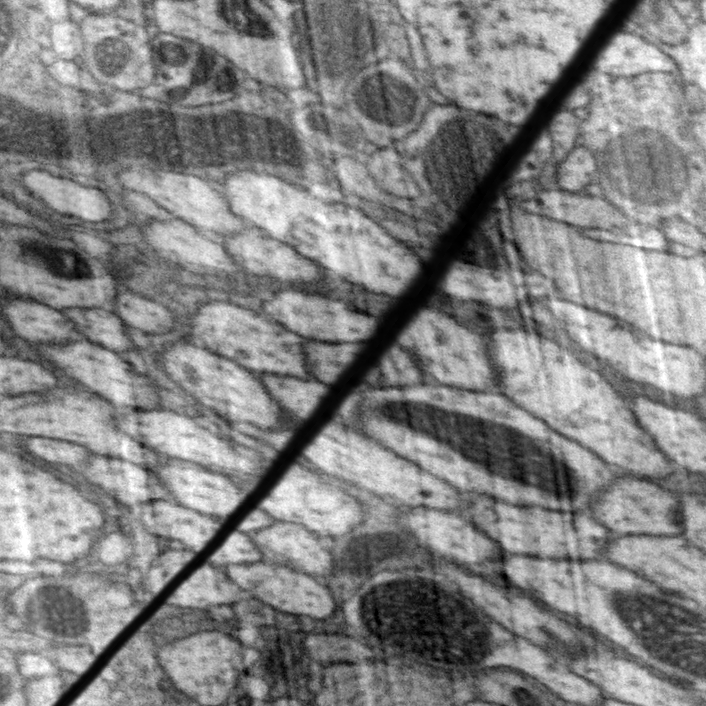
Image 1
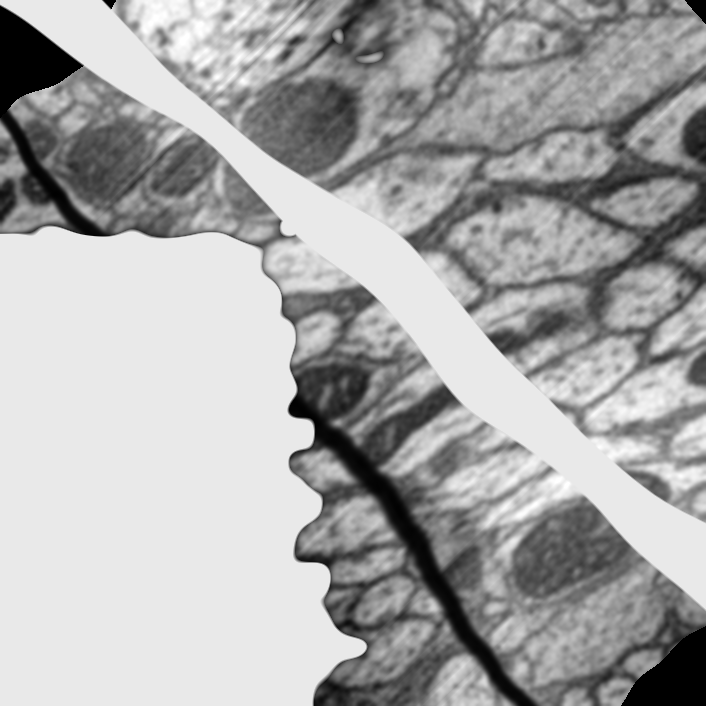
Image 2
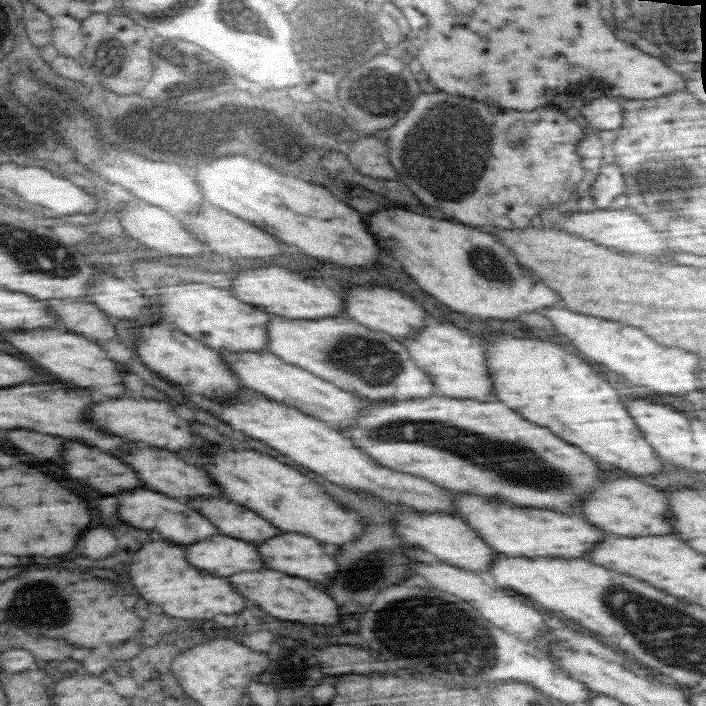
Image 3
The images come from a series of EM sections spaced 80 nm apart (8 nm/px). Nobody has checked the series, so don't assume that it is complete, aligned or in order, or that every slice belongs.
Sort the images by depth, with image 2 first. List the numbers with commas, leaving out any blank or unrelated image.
2, 3, 1

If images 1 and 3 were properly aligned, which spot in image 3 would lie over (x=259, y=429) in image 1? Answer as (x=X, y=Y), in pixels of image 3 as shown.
(x=239, y=413)

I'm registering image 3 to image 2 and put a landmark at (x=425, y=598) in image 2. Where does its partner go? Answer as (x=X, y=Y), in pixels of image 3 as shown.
(x=247, y=580)

